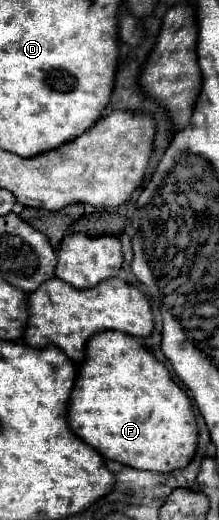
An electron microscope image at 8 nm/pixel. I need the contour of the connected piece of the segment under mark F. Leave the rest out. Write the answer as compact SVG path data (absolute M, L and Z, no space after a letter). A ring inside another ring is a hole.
M101 331L87 341L85 359L77 367L75 387L67 403L67 419L71 431L99 455L135 469L155 473L181 469L189 463L197 445L197 425L187 393L171 379L167 369L141 347L141 337L119 331Z

